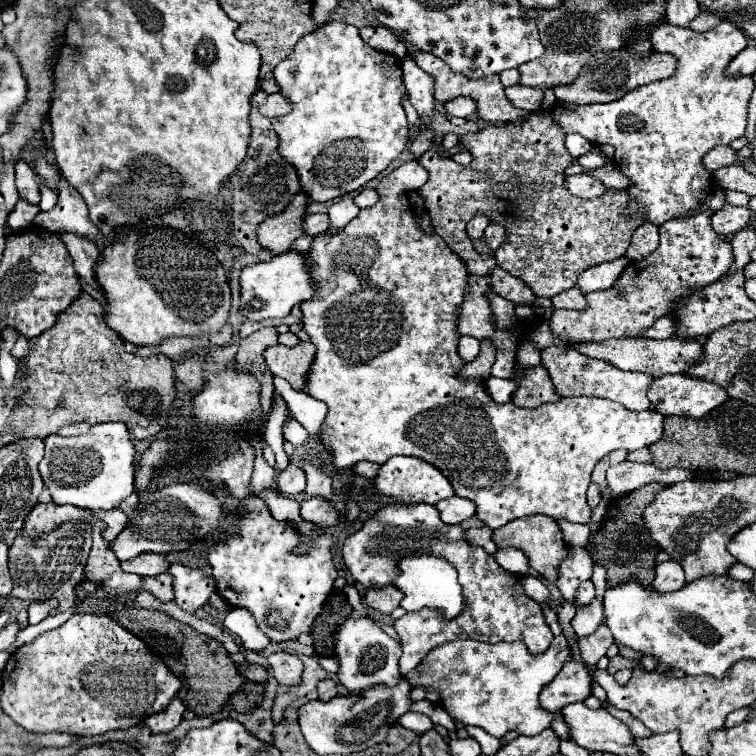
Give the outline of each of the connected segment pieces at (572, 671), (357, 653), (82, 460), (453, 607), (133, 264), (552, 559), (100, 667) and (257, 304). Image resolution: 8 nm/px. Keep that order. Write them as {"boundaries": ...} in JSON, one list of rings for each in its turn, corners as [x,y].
{"boundaries":[[[[569,658],[561,672],[555,676],[555,680],[541,690],[539,694],[541,708],[559,716],[567,704],[583,702],[585,698],[589,698],[591,686],[593,686],[591,668],[579,660]]],[[[347,618],[335,640],[335,658],[339,662],[337,670],[337,684],[343,686],[347,692],[363,692],[373,686],[385,684],[385,686],[395,686],[401,680],[399,672],[399,656],[401,656],[401,646],[397,640],[393,640],[389,634],[385,634],[371,618]]],[[[121,422],[95,424],[91,432],[83,436],[63,438],[53,434],[47,436],[43,442],[45,456],[39,462],[39,472],[43,476],[45,486],[51,492],[53,502],[89,510],[111,510],[119,508],[119,504],[129,494],[133,494],[135,446],[125,424]]],[[[419,554],[419,556],[401,558],[399,560],[399,576],[395,580],[391,580],[391,584],[403,592],[401,606],[407,612],[419,612],[423,608],[433,608],[451,620],[451,618],[459,616],[465,606],[463,588],[457,582],[457,570],[443,556]]],[[[141,220],[141,224],[131,224],[131,226],[125,226],[125,228],[119,228],[113,242],[103,248],[99,260],[97,260],[97,266],[95,266],[95,280],[99,282],[101,290],[103,290],[103,296],[105,296],[105,310],[103,310],[103,318],[105,322],[109,324],[111,330],[115,330],[125,342],[131,342],[135,346],[151,346],[151,344],[157,344],[161,342],[163,338],[167,336],[211,336],[215,332],[219,332],[219,328],[227,322],[227,316],[229,316],[229,306],[231,306],[231,290],[229,290],[229,284],[227,284],[227,278],[225,278],[225,270],[221,266],[221,262],[217,262],[215,254],[211,250],[207,250],[201,242],[195,242],[191,240],[183,230],[179,228],[169,228],[169,226],[155,226],[151,222],[145,222]]],[[[525,516],[525,518],[517,518],[513,522],[507,522],[505,526],[493,530],[493,542],[497,544],[497,548],[517,548],[527,556],[527,562],[533,570],[537,570],[545,580],[549,580],[551,584],[557,582],[559,578],[559,564],[561,560],[565,560],[565,556],[569,554],[569,544],[563,540],[561,528],[557,522],[553,522],[553,518],[549,516]]],[[[73,614],[63,626],[59,626],[57,630],[51,632],[43,632],[39,634],[31,644],[23,644],[21,648],[15,650],[15,654],[11,654],[11,658],[7,660],[7,666],[1,674],[1,682],[3,682],[3,696],[1,696],[1,708],[3,712],[17,722],[19,726],[27,728],[29,732],[67,732],[73,736],[95,736],[95,734],[105,734],[107,730],[125,730],[131,726],[137,726],[141,722],[145,722],[147,716],[161,712],[167,708],[167,704],[177,696],[179,688],[181,688],[181,680],[161,662],[159,656],[155,656],[137,636],[133,636],[129,630],[121,628],[115,620],[111,620],[109,616],[97,616],[97,614]]],[[[285,252],[273,256],[267,262],[245,266],[239,276],[241,282],[241,312],[247,320],[265,320],[265,318],[285,318],[293,306],[309,300],[313,296],[313,280],[305,270],[305,258],[297,252]]]]}

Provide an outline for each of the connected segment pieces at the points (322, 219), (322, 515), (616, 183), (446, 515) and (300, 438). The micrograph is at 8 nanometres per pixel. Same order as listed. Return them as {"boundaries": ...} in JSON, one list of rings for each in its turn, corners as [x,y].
{"boundaries":[[[[307,214],[303,220],[305,234],[317,236],[319,232],[325,232],[329,228],[329,216],[327,214]]],[[[307,498],[301,502],[301,516],[315,516],[317,526],[337,526],[341,516],[339,510],[333,506],[333,502],[325,498]]],[[[605,164],[603,168],[597,168],[591,172],[595,178],[599,178],[607,188],[613,188],[613,190],[627,190],[629,188],[629,178],[613,164]]],[[[459,496],[441,500],[435,504],[435,508],[439,510],[439,516],[445,524],[461,524],[463,520],[467,520],[475,514],[475,504],[471,500],[459,498]]],[[[287,418],[285,426],[283,426],[283,436],[285,436],[285,440],[291,442],[293,446],[301,446],[301,444],[305,444],[305,440],[307,440],[309,434],[307,434],[307,430],[305,430],[297,420]]]]}

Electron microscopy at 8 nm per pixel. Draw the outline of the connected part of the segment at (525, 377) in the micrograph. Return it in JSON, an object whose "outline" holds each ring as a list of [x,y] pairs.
{"outline":[[[529,366],[519,374],[519,368],[513,368],[513,380],[517,380],[517,390],[511,396],[511,402],[519,408],[537,408],[545,402],[557,402],[559,396],[551,384],[549,372],[543,366]]]}

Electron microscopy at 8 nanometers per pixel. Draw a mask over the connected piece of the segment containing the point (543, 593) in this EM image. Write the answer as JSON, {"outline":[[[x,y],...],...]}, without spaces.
{"outline":[[[525,576],[523,578],[523,588],[525,588],[525,594],[529,598],[533,598],[535,602],[539,604],[549,604],[549,590],[543,586],[543,582],[539,578],[533,578],[533,576]]]}

